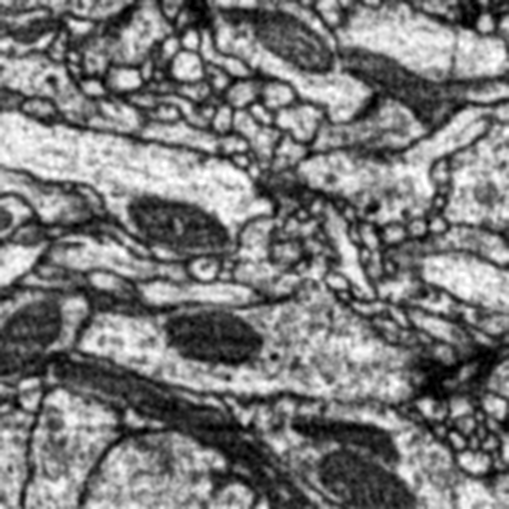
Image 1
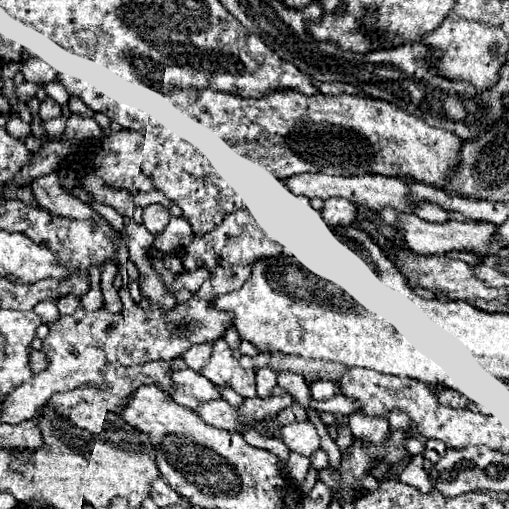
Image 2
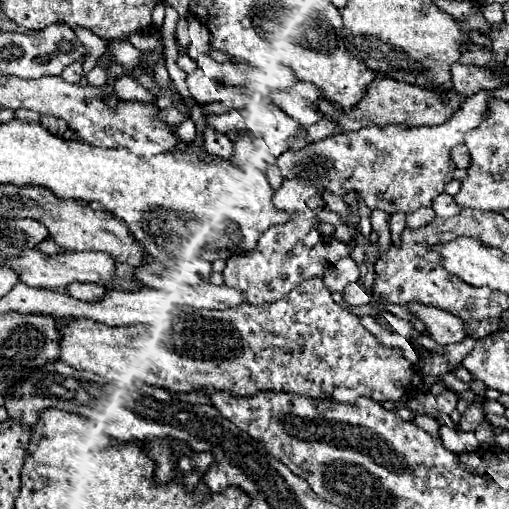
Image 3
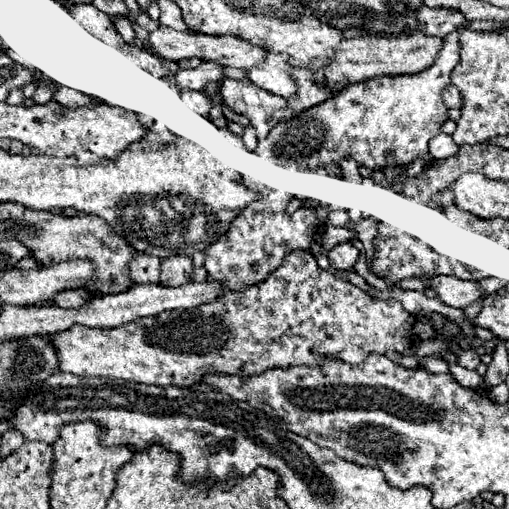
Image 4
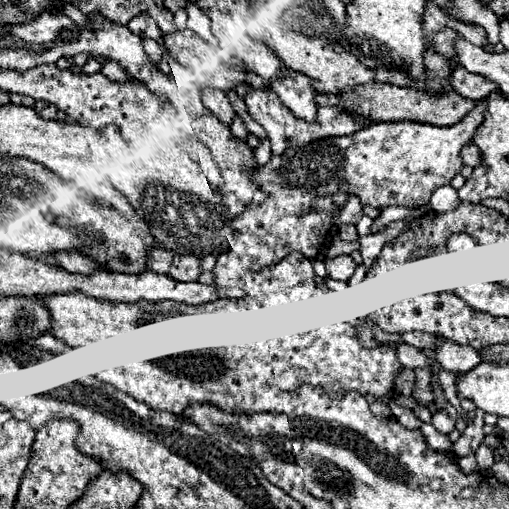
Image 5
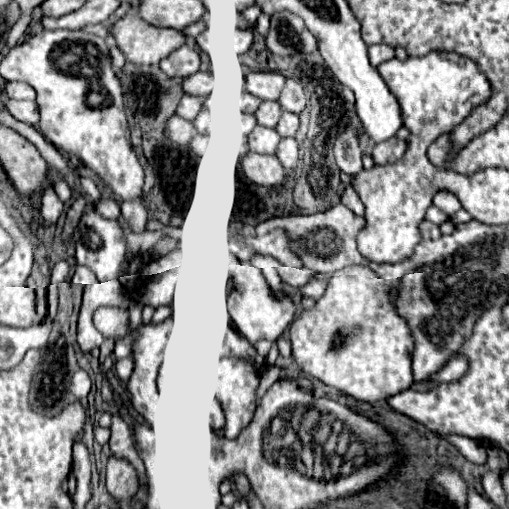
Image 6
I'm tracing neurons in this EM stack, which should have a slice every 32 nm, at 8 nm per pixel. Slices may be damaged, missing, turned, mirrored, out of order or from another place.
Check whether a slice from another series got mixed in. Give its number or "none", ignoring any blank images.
6

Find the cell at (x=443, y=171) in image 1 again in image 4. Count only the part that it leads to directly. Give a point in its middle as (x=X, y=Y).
(x=451, y=95)

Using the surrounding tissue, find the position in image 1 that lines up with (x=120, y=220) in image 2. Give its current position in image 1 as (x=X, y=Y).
(x=392, y=315)

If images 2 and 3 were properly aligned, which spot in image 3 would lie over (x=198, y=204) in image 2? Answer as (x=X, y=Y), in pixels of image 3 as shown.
(x=316, y=304)

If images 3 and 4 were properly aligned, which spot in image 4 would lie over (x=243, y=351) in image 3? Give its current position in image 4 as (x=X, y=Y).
(x=242, y=337)

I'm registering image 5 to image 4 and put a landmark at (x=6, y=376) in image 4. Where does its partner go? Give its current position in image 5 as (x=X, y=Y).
(x=0, y=327)

